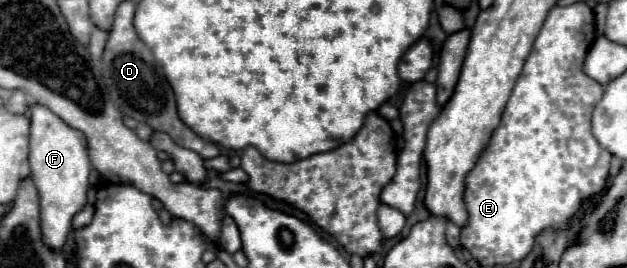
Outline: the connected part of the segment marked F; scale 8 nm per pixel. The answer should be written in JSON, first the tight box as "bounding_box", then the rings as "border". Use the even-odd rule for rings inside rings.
{"bounding_box":[30,104,92,252],"border":[[[40,104],[32,106],[30,120],[30,170],[40,194],[42,240],[48,248],[60,252],[72,232],[72,218],[86,206],[88,176],[92,168],[86,136],[80,130],[68,128],[58,116],[52,116],[52,112]]]}

